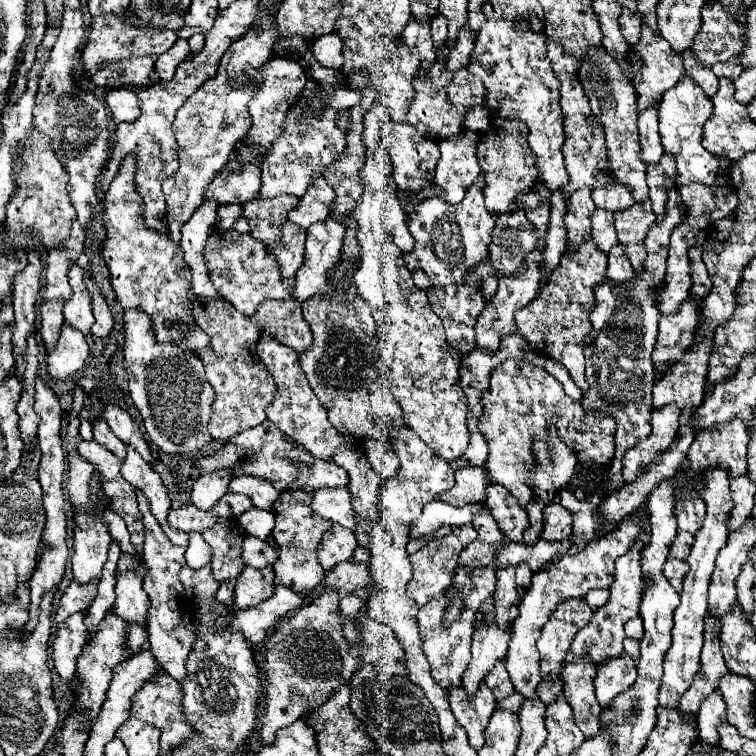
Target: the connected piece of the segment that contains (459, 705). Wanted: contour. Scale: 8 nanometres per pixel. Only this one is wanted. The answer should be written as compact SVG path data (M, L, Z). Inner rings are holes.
M481 684L481 688L473 698L469 698L465 690L459 686L449 692L449 704L457 722L465 728L471 748L481 750L481 744L485 744L485 738L483 738L485 726L497 706L495 696L489 692L485 684Z

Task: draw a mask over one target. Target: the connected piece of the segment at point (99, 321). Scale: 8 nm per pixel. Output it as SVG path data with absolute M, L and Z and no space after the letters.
M85 270L83 280L85 280L85 286L91 292L91 306L93 306L93 314L95 314L95 324L91 326L91 334L97 336L97 338L105 338L105 336L109 336L109 332L113 328L113 316L111 316L111 312L109 312L109 308L105 304L103 294L93 284L93 280L91 280L91 276L89 276L87 270Z

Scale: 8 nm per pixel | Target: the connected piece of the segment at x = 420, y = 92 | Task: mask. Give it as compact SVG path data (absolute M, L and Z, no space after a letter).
M431 72L425 76L415 76L415 98L409 106L407 122L415 126L423 136L435 134L437 140L443 140L445 136L453 136L463 130L463 122L469 108L449 104L449 96L445 96L443 82L435 80L437 78L433 78Z

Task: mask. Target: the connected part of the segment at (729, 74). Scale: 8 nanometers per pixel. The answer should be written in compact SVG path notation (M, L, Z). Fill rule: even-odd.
M733 56L733 60L727 60L727 62L719 62L719 64L715 64L715 66L713 66L713 72L715 72L719 78L721 78L721 76L725 76L725 78L729 78L729 80L739 78L741 72L743 72L739 56Z

